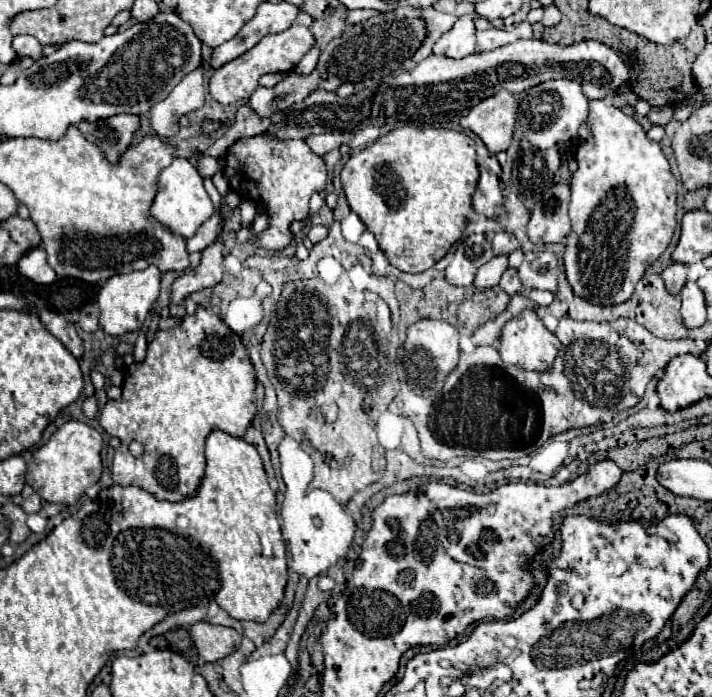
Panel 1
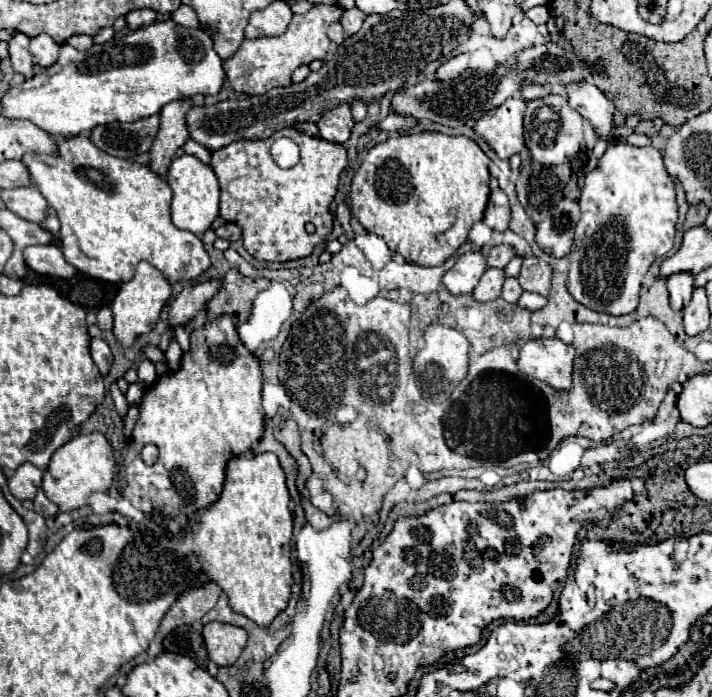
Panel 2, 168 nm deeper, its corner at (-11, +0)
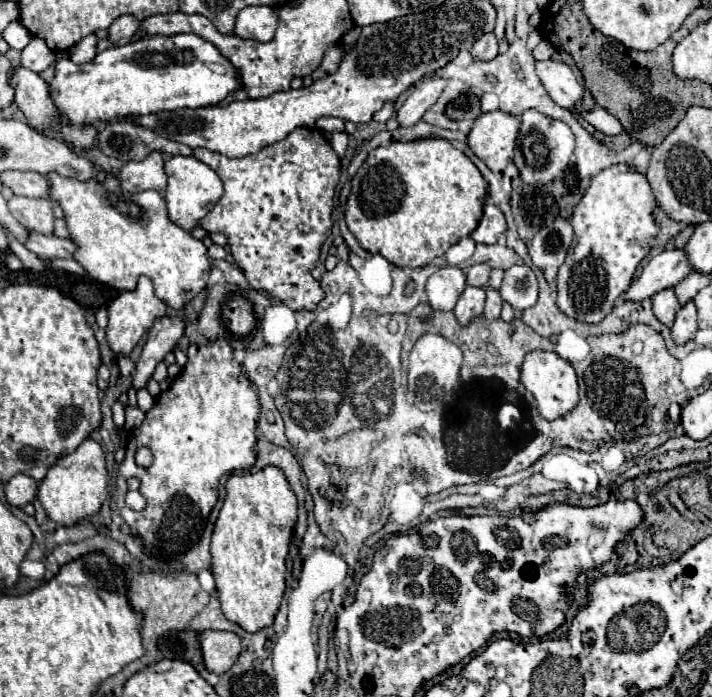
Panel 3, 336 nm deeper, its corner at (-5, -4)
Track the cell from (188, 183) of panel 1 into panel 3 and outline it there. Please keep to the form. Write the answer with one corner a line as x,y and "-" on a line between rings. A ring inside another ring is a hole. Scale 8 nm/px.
171,156
165,162
165,172
169,176
169,184
165,190
169,218
185,230
193,230
197,222
219,202
223,196
223,182
207,164
197,160
195,156

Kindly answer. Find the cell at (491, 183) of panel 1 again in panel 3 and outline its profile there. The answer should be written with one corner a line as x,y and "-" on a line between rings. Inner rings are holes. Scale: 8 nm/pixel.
487,200
483,218
481,218
479,226
475,228
475,232
471,234
471,238
477,244
497,244
505,230
507,230
507,224
505,224
503,212
491,200

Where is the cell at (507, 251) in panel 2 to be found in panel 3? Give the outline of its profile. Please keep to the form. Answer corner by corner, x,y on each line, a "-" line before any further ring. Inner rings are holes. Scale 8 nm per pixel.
475,264
475,266
471,266
469,270
465,270
467,284
469,286
487,286
489,272
491,272
491,268
487,264

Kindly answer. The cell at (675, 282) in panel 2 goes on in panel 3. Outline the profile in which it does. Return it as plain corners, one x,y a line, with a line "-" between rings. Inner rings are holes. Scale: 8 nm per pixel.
667,288
667,290
661,290
653,296
653,314
657,316
657,320
665,326
671,326
673,320
675,320
675,314
679,310
679,302
677,302
677,296
673,292
673,288

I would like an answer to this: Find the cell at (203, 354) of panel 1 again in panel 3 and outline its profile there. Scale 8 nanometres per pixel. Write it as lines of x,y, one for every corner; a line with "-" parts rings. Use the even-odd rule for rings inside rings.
225,338
207,346
191,344
187,358
187,366
171,388
157,396
143,424
129,434
127,456
117,474
117,508
137,538
141,538
145,552
161,562
169,562
197,544
201,524
207,522
219,498
221,476
235,470
249,470
255,464
253,448
259,418
257,388
233,358
231,346
-
139,446
147,446
153,454
149,468
135,464
-
131,476
141,480
141,494
147,500
141,512
125,506
127,480

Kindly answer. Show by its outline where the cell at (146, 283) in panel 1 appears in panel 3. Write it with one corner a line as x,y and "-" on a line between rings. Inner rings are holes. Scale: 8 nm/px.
141,276
139,284
131,292
123,292
117,300
109,304
109,324
107,324
107,342
111,350
119,356
129,356
135,344
141,340
143,334
153,326
153,322
161,316
165,316
167,306
153,294
153,284
149,278

